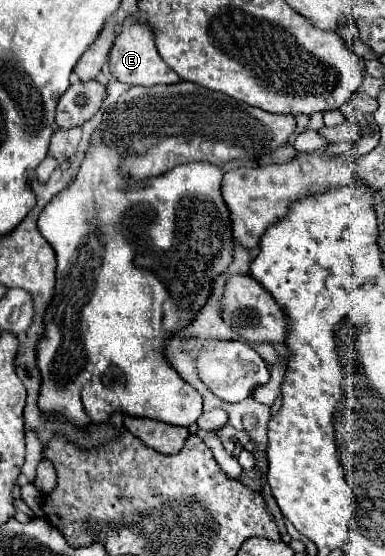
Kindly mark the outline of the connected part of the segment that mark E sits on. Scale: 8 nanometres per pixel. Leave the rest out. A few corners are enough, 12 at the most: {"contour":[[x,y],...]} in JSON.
{"contour":[[127,19],[109,55],[129,85],[173,85],[181,77],[159,57],[153,31]]}

